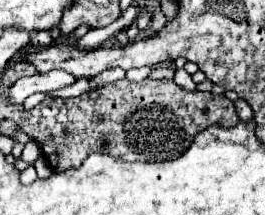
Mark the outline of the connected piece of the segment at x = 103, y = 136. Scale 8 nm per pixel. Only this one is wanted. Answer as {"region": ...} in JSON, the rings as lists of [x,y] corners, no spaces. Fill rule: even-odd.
{"region":[[[149,77],[143,79],[143,81],[139,81],[139,83],[133,83],[133,81],[129,81],[129,79],[121,79],[121,81],[115,81],[115,83],[109,83],[109,85],[101,87],[101,89],[93,89],[93,91],[89,91],[89,93],[83,93],[83,95],[79,95],[79,97],[73,97],[73,99],[43,99],[37,107],[33,107],[33,109],[29,109],[29,111],[25,111],[23,107],[21,107],[21,109],[17,107],[17,111],[21,111],[21,113],[19,113],[19,115],[21,115],[21,129],[23,129],[29,137],[33,137],[33,141],[39,143],[39,147],[41,147],[45,159],[51,163],[51,169],[53,169],[53,171],[77,169],[77,167],[89,157],[89,153],[107,153],[107,155],[117,157],[117,159],[123,159],[123,161],[167,161],[167,159],[175,159],[175,157],[183,155],[183,153],[189,149],[193,137],[195,137],[197,133],[201,133],[203,129],[207,129],[207,127],[211,127],[211,125],[233,127],[233,125],[237,125],[237,121],[239,121],[233,101],[229,101],[225,95],[185,91],[185,89],[177,87],[171,79],[153,81],[153,79],[149,79]]]}

